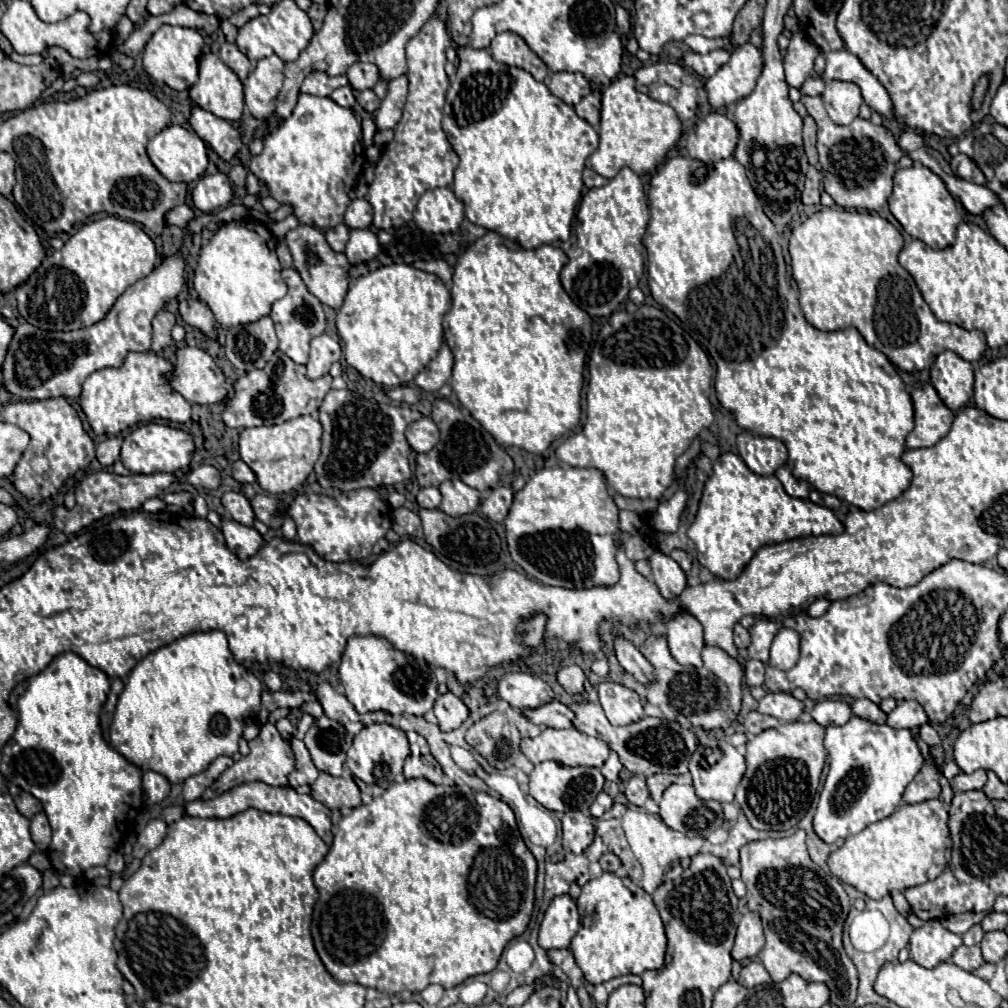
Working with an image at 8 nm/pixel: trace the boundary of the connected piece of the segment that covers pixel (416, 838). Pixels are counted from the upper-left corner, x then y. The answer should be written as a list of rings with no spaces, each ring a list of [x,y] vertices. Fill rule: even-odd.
[[[404,780],[402,784],[392,784],[382,796],[376,796],[372,804],[354,808],[348,816],[344,816],[338,824],[338,830],[334,834],[334,842],[326,854],[326,858],[318,864],[314,870],[314,886],[318,890],[318,902],[314,906],[312,916],[312,938],[316,952],[320,960],[324,962],[330,976],[338,982],[356,982],[366,988],[376,988],[382,994],[398,994],[398,992],[422,992],[428,984],[440,984],[444,988],[454,988],[456,984],[462,984],[470,976],[492,972],[498,964],[498,958],[504,950],[504,946],[520,936],[532,916],[534,908],[534,882],[536,882],[536,860],[532,852],[526,848],[516,820],[510,806],[502,800],[496,800],[494,796],[486,792],[478,792],[474,802],[472,800],[458,800],[458,810],[454,812],[456,804],[452,798],[464,798],[458,788],[446,788],[428,784],[428,780]],[[480,850],[488,852],[488,868],[474,868],[476,854]]]

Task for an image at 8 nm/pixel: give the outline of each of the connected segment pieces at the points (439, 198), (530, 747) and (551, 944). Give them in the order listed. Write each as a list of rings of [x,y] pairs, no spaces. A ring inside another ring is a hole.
[[[434,188],[420,196],[414,222],[426,234],[456,232],[464,220],[464,204],[450,188]]]
[[[544,728],[536,738],[524,738],[520,742],[520,750],[532,764],[554,760],[564,766],[594,768],[600,768],[610,754],[604,740],[578,732],[576,728]]]
[[[564,894],[550,902],[544,920],[540,924],[538,944],[544,950],[552,948],[568,948],[572,938],[580,928],[580,916],[576,910],[576,902]]]

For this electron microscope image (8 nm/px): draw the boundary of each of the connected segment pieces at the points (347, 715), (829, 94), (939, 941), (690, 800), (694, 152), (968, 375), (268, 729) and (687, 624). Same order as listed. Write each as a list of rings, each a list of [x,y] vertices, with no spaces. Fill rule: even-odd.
[[[328,682],[320,684],[316,690],[318,702],[324,708],[324,714],[330,720],[340,722],[350,734],[360,732],[360,728],[374,724],[374,722],[392,722],[392,716],[386,712],[366,712],[366,714],[358,714],[354,710],[354,706],[348,702],[348,698],[344,694],[338,694]]]
[[[828,80],[822,100],[830,120],[836,124],[850,124],[858,116],[858,108],[862,104],[860,88],[842,80]]]
[[[928,920],[910,938],[910,958],[924,968],[934,968],[946,962],[960,944],[962,936],[946,930],[940,920]]]
[[[670,784],[664,790],[660,800],[660,816],[670,828],[690,838],[696,836],[696,824],[698,836],[708,836],[724,822],[722,806],[714,800],[700,800],[694,786],[686,784]]]
[[[712,112],[686,138],[686,150],[692,158],[702,162],[716,162],[730,158],[738,144],[738,128],[724,114]]]
[[[944,350],[932,366],[930,382],[942,402],[952,412],[958,412],[974,394],[974,368],[958,354]]]
[[[264,724],[258,738],[250,740],[248,746],[250,746],[250,754],[242,756],[230,768],[226,768],[220,774],[220,778],[202,794],[202,800],[210,800],[210,798],[234,788],[236,784],[244,784],[244,782],[252,782],[252,780],[262,780],[270,786],[286,786],[288,784],[288,776],[294,770],[294,754],[292,754],[290,742],[278,734],[274,724]]]
[[[682,612],[674,620],[666,622],[666,628],[668,628],[668,636],[666,636],[668,648],[674,660],[684,666],[700,668],[702,666],[700,652],[704,648],[704,636],[702,636],[700,622],[694,616]]]

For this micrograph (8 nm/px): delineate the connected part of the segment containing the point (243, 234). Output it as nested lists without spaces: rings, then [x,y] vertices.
[[[232,220],[222,224],[210,242],[202,246],[194,270],[194,288],[224,328],[250,324],[270,314],[276,300],[286,296],[286,284],[280,276],[274,234],[256,220]]]

